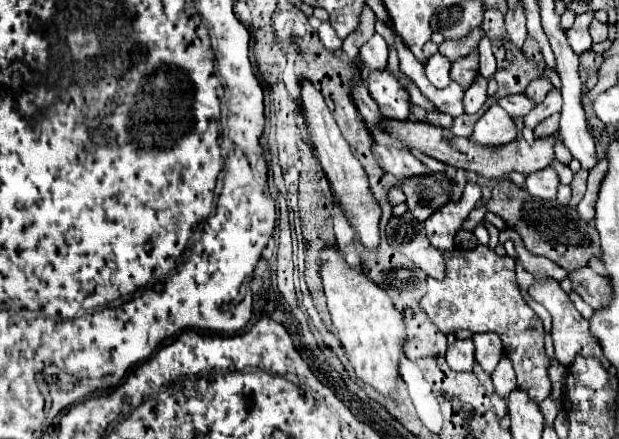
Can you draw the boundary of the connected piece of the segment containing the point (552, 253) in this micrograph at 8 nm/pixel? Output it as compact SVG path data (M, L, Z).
M509 180L495 184L487 210L501 216L505 220L507 228L513 228L515 232L519 232L525 248L531 254L545 256L545 258L553 260L555 264L559 264L561 268L565 268L567 272L587 266L589 258L593 258L593 256L601 256L597 230L591 224L583 224L579 220L575 208L557 204L555 200L533 198Z

